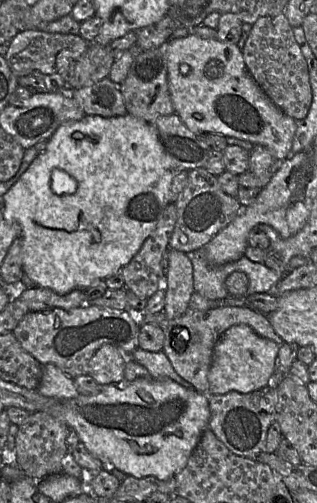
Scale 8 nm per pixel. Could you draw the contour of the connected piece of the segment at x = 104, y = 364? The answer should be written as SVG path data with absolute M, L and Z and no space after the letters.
M112 345L101 346L90 359L89 374L101 385L125 381L125 365L129 356Z

